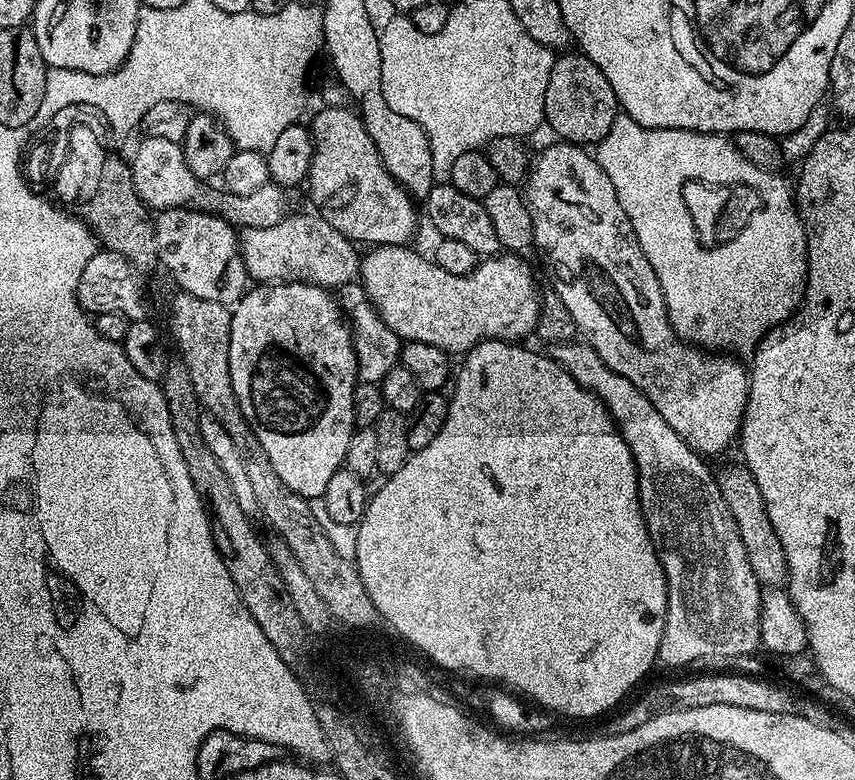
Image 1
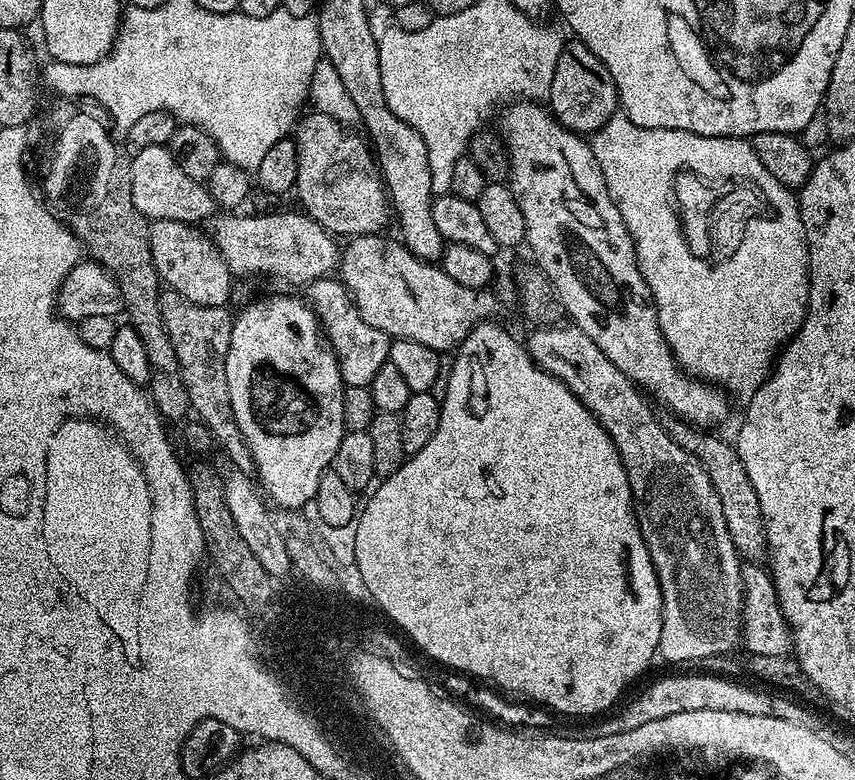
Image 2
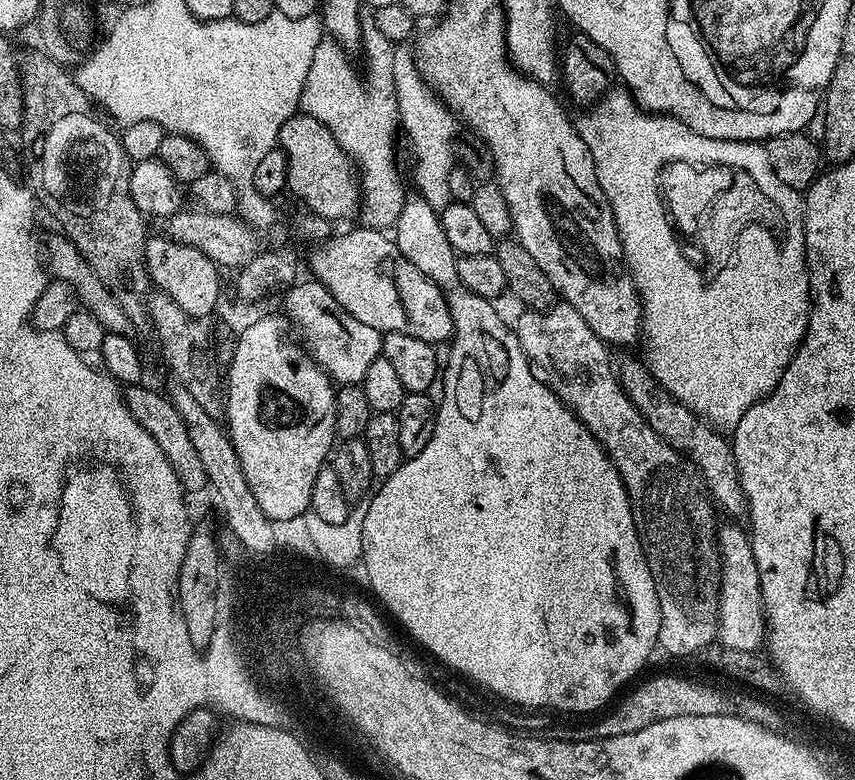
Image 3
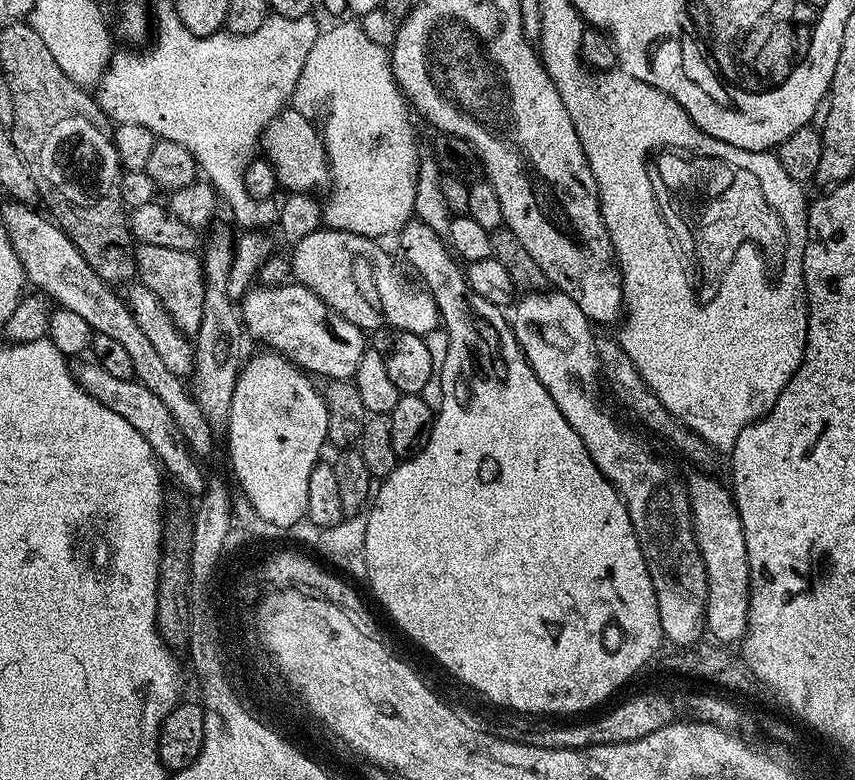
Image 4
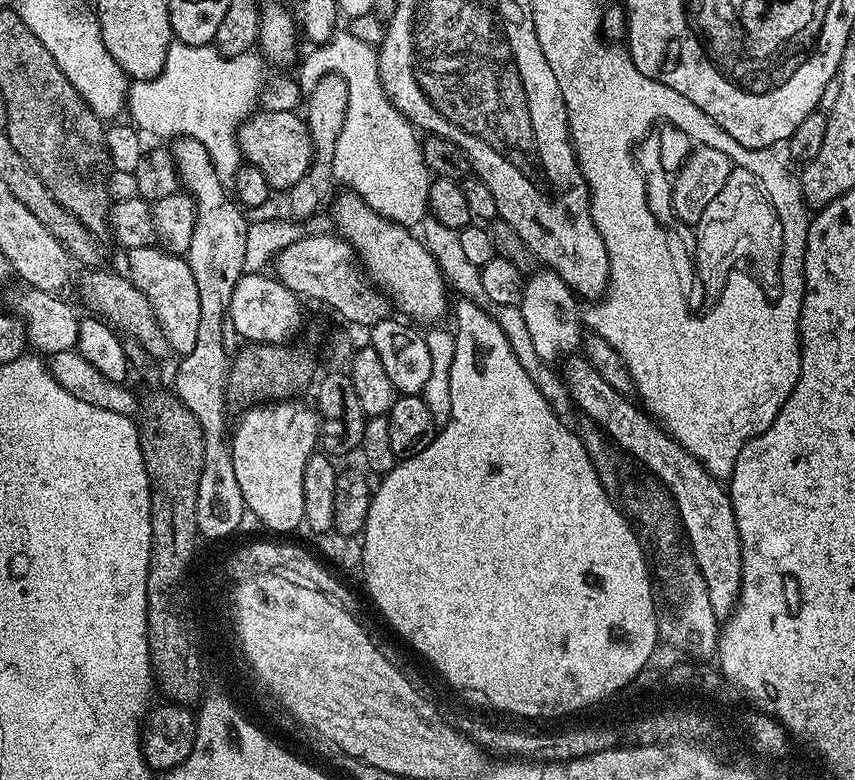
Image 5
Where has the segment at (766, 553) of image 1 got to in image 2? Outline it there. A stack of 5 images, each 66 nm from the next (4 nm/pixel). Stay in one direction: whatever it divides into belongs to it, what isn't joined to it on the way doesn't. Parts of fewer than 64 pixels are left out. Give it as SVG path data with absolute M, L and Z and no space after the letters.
M679 418L667 421L666 427L670 438L682 446L710 474L710 482L714 482L714 490L718 493L718 502L722 502L722 515L726 517L726 530L730 530L730 538L736 551L748 562L760 562L765 559L768 550L768 539L762 518L762 506L758 506L758 494L750 483L750 474L746 474L746 466L742 466L742 458L738 458L735 443L715 436L715 431L698 428Z

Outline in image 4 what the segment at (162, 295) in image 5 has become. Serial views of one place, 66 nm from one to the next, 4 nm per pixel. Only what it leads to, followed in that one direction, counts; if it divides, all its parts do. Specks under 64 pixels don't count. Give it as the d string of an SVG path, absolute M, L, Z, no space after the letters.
M139 245L135 249L136 275L166 306L170 318L185 336L195 337L202 323L204 272L201 257L196 252L170 250L170 246Z

